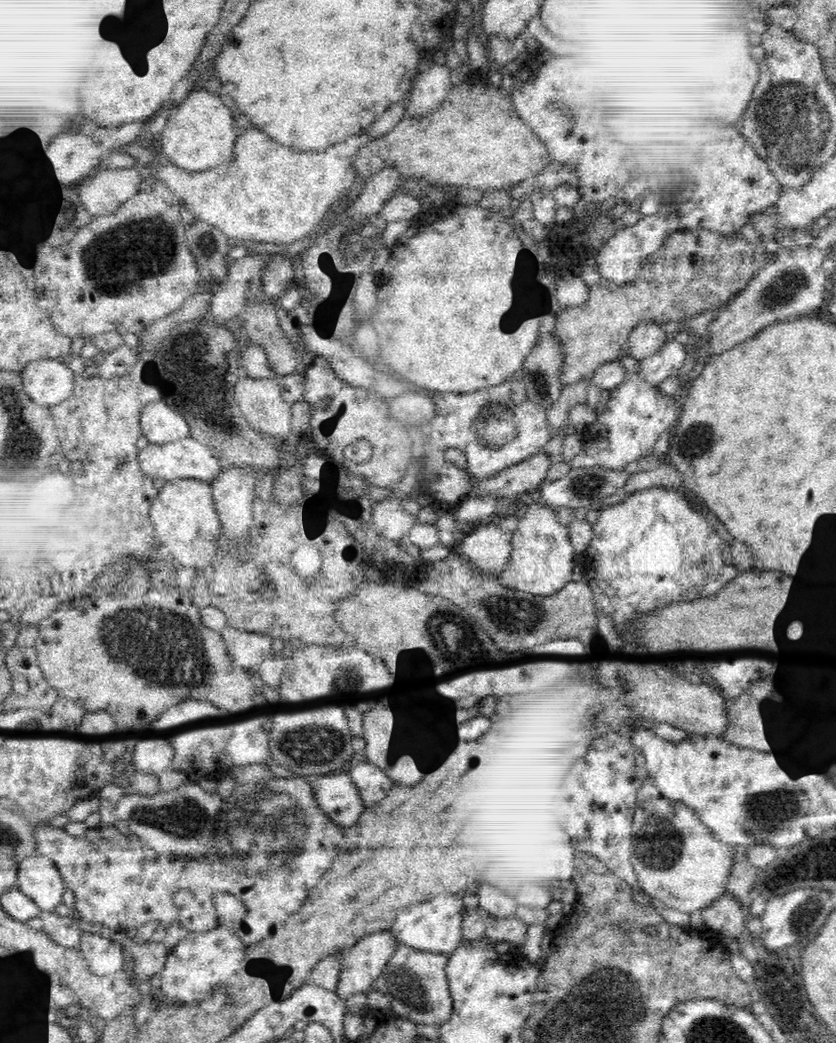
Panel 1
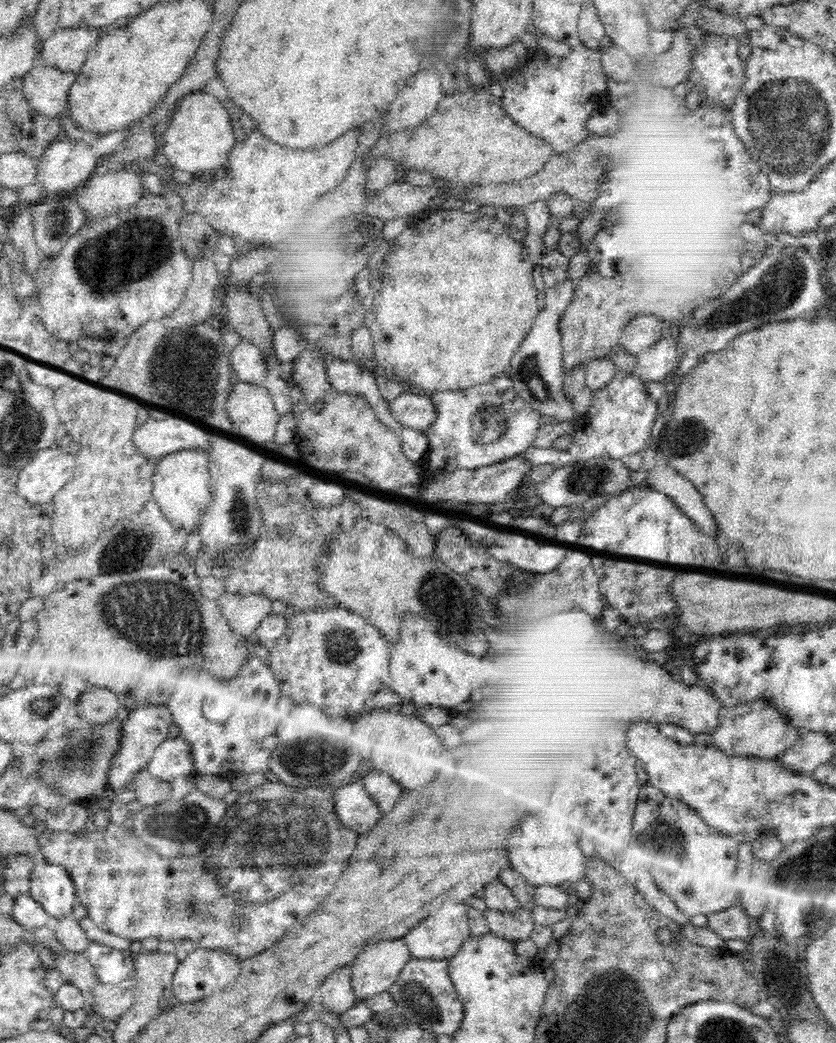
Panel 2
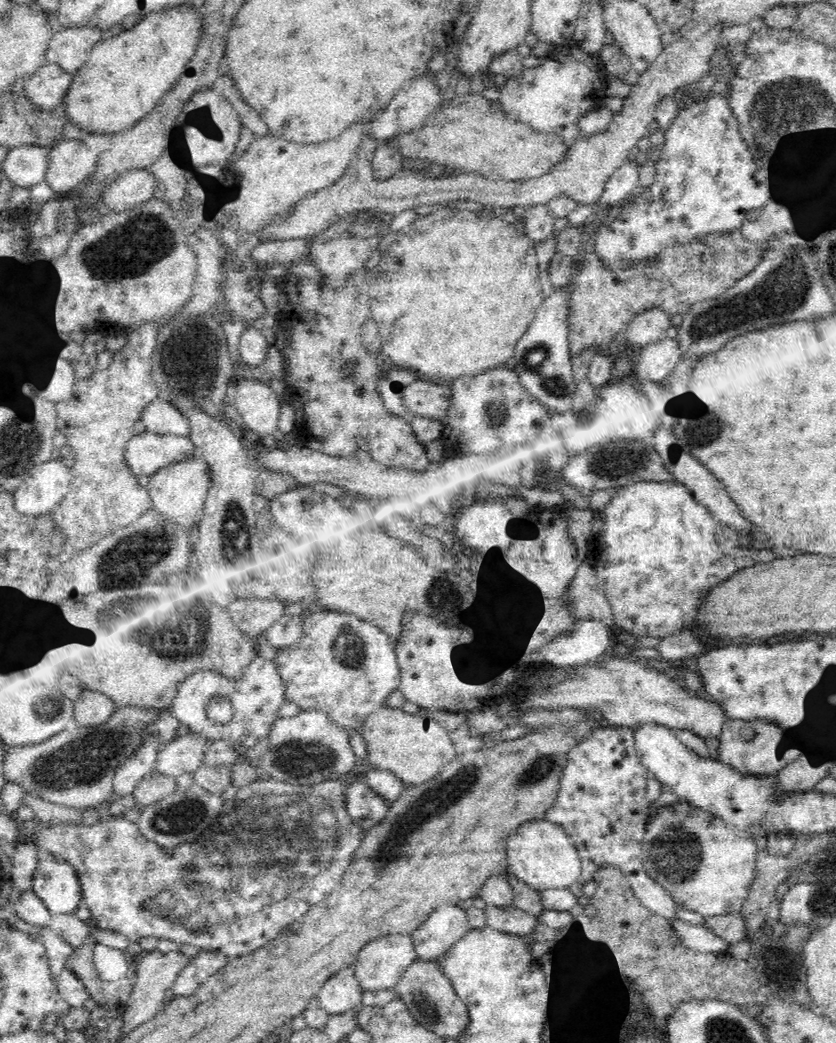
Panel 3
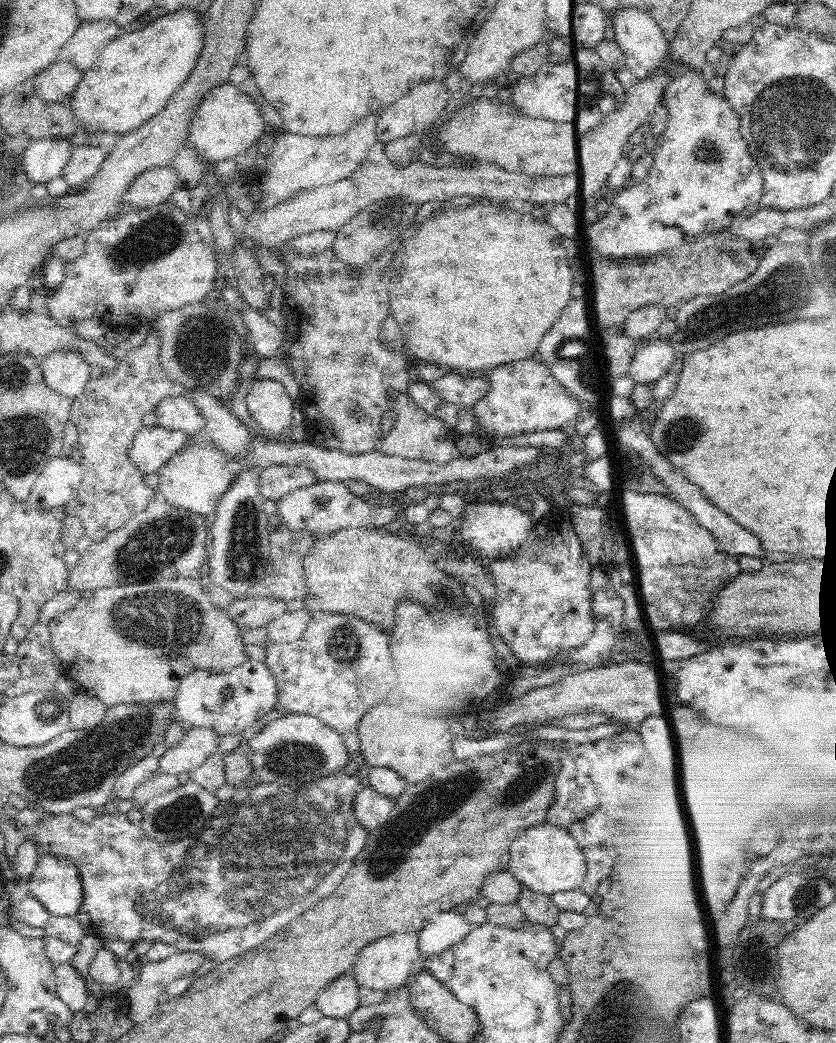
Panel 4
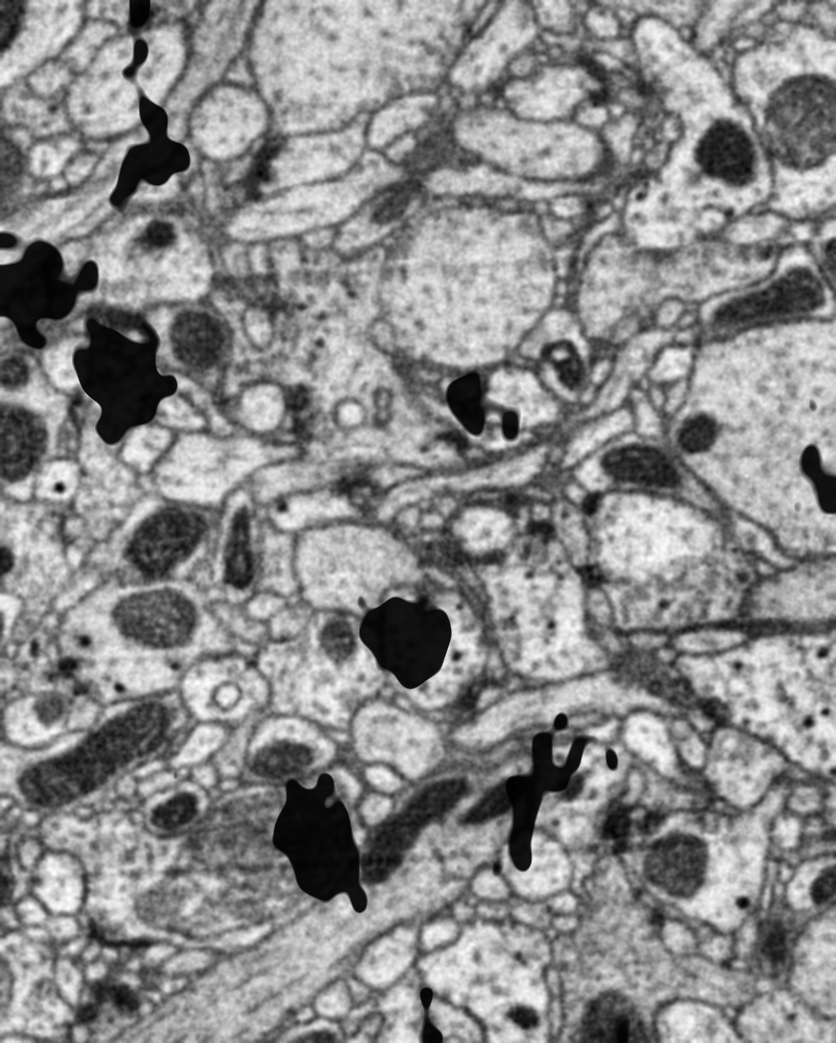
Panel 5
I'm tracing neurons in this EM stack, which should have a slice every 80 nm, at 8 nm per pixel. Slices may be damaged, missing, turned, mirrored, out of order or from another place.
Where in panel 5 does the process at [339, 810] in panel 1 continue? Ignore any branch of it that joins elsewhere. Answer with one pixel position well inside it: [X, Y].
[376, 809]

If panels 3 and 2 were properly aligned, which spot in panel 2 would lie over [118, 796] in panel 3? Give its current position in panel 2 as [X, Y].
[118, 795]

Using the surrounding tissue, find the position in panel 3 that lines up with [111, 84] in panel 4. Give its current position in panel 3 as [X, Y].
[99, 88]

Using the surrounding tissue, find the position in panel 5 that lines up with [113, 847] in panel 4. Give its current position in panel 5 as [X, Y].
[110, 847]

